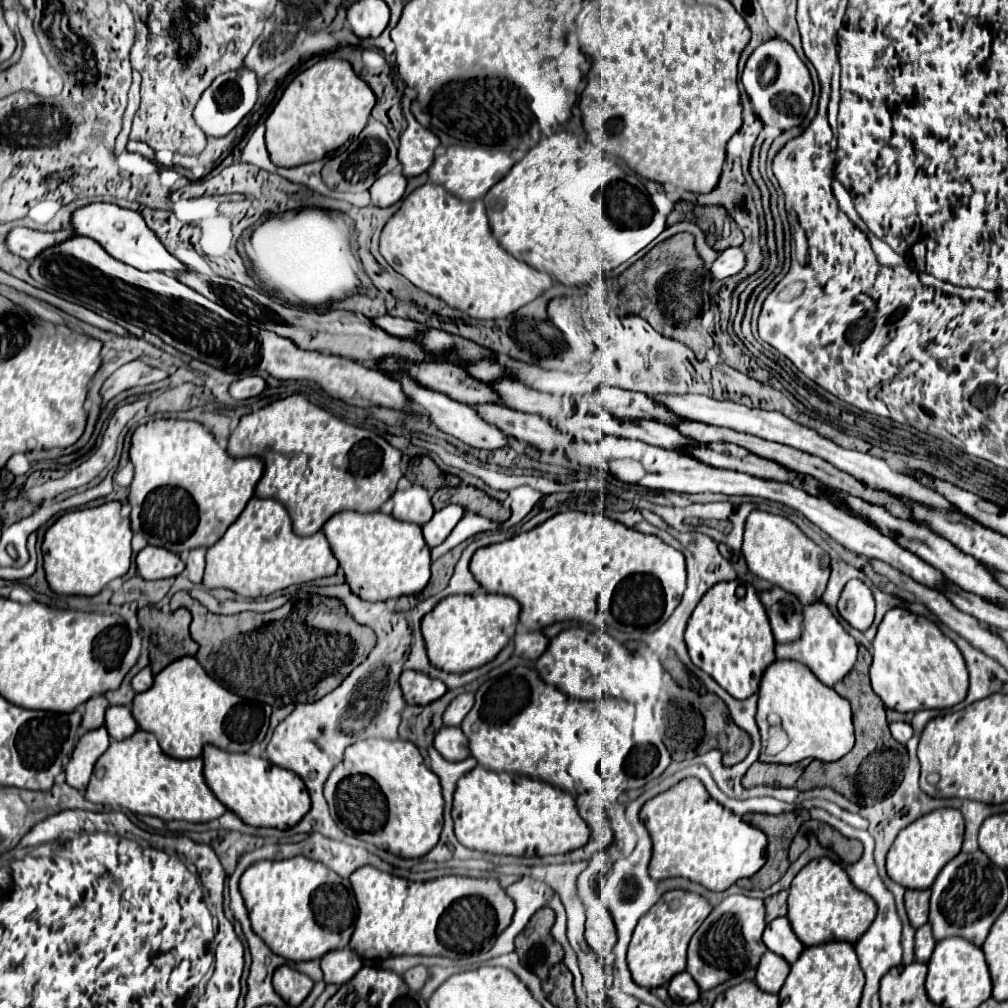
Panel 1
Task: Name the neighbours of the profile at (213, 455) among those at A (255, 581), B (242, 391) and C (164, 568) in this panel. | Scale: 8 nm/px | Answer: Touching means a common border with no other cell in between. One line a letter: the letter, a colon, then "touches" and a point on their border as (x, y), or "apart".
A: touches (231, 524)
B: apart
C: touches (164, 548)

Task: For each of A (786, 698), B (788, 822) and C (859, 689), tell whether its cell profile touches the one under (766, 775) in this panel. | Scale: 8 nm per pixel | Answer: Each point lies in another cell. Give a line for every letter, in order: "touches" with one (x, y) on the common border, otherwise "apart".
A: touches (782, 763)
B: apart
C: touches (802, 772)

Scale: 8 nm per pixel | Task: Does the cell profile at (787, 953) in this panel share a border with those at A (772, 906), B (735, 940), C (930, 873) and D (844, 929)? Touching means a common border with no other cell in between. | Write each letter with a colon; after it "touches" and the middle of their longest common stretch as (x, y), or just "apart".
A: touches (775, 918)
B: touches (762, 939)
C: apart
D: touches (794, 932)

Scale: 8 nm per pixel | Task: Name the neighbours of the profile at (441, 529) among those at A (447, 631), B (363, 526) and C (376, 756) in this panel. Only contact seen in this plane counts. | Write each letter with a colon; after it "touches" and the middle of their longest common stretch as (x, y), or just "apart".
A: apart
B: touches (424, 537)
C: apart

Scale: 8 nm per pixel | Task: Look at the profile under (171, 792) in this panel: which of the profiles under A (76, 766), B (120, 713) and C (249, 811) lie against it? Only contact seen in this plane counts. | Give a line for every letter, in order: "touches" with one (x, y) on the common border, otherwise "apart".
A: touches (94, 765)
B: touches (124, 738)
C: touches (208, 786)

